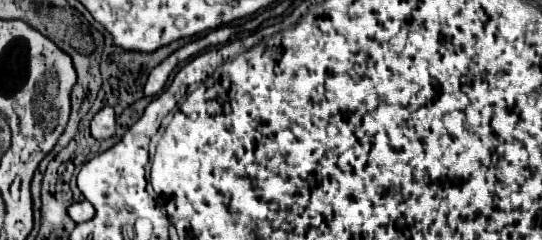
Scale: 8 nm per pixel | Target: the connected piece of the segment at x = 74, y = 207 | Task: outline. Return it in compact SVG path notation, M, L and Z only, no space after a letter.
M86 201L72 203L68 207L68 215L74 223L84 223L84 221L90 221L94 217L94 207L90 207L90 203L86 203Z

